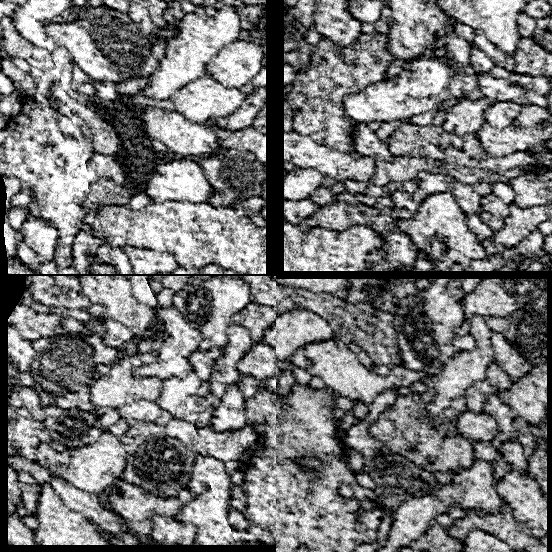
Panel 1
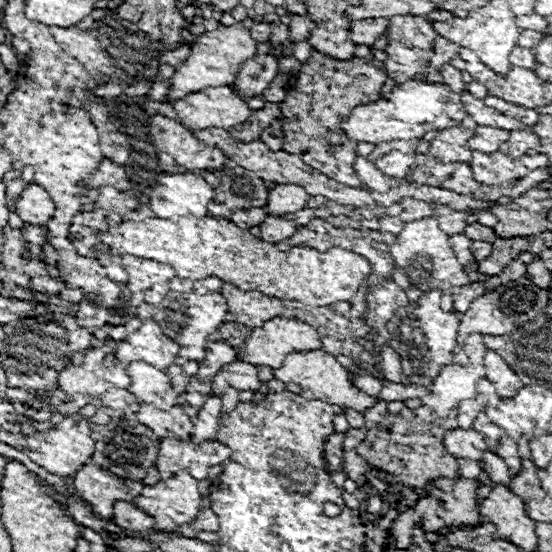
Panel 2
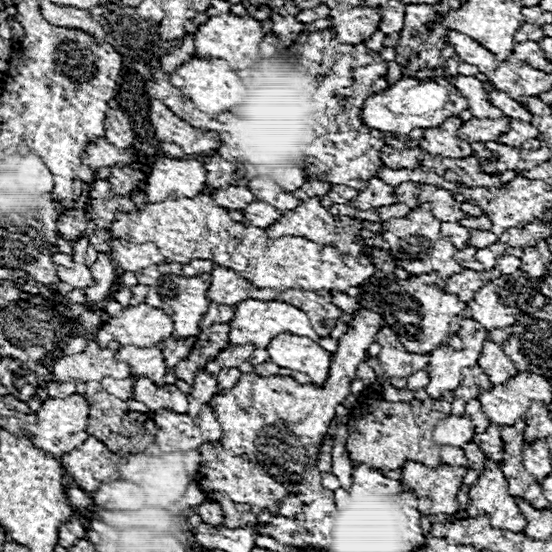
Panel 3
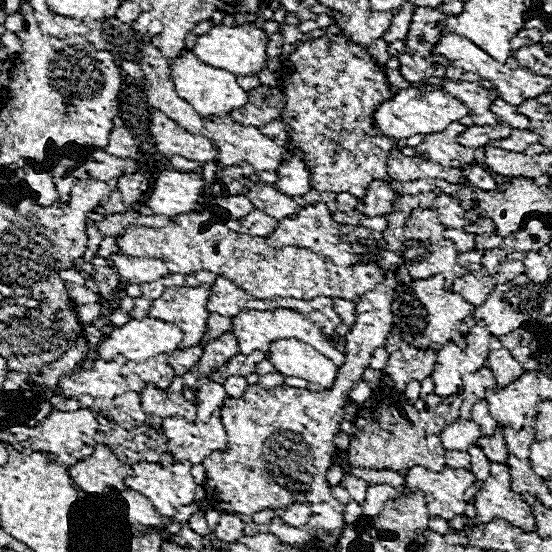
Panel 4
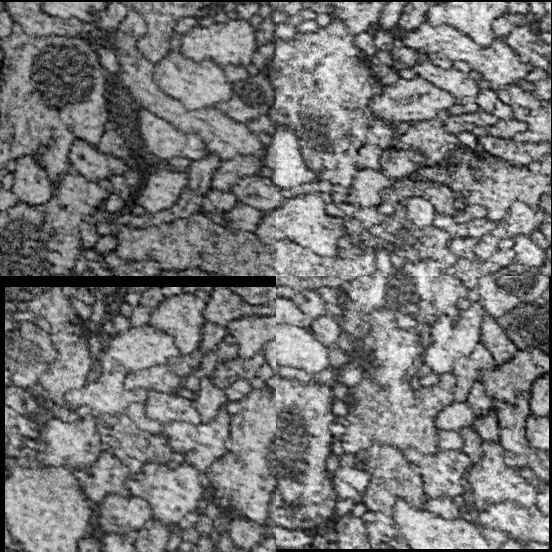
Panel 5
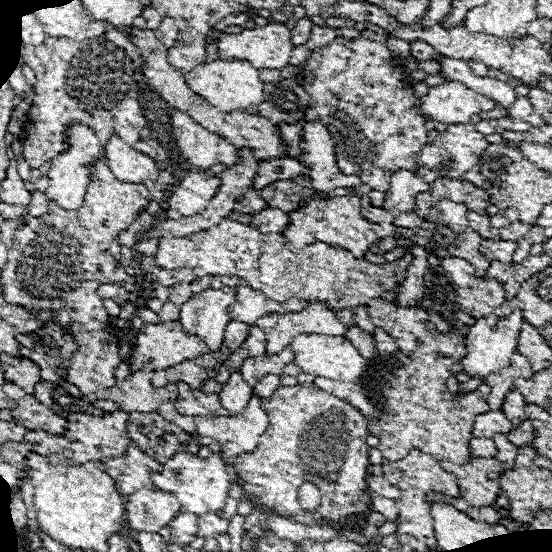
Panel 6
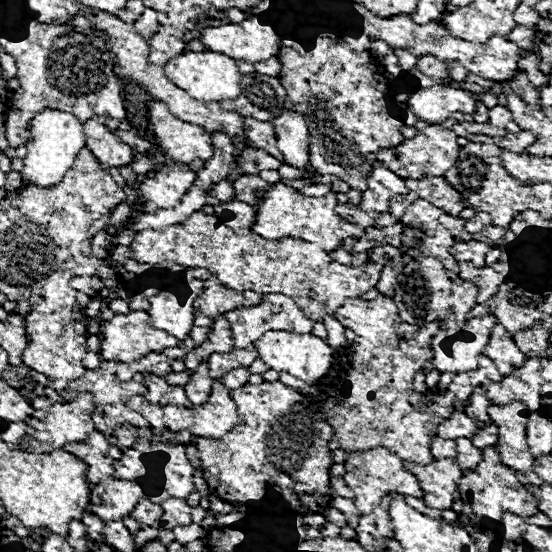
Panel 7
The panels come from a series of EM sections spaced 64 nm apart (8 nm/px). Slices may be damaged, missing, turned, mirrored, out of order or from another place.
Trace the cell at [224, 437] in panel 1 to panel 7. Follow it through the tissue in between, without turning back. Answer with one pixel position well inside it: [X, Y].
[215, 420]

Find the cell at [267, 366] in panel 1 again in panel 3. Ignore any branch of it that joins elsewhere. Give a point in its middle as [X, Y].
[232, 357]

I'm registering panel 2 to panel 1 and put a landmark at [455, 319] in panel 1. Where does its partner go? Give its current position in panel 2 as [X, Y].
[448, 338]

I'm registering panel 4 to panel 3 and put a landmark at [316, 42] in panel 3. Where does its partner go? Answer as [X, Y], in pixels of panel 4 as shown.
[316, 52]

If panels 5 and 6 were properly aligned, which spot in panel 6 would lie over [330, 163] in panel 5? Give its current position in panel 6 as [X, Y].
[365, 169]

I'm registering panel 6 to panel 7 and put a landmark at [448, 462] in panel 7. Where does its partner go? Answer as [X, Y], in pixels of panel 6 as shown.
[483, 458]

